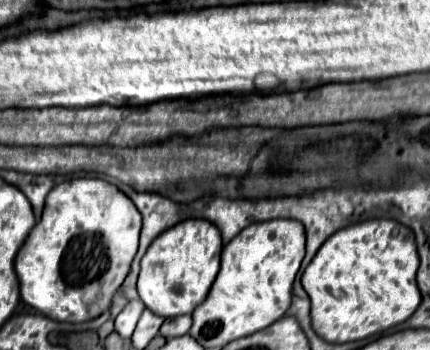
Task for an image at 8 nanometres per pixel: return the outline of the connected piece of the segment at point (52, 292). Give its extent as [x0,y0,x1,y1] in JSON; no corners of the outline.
[16,178,142,322]

